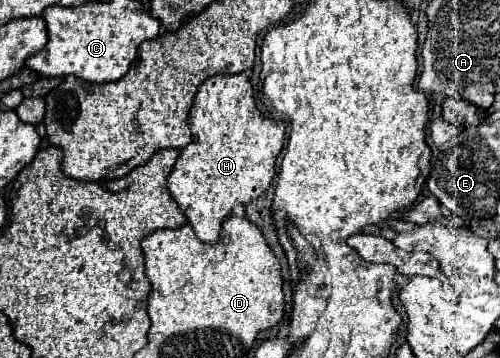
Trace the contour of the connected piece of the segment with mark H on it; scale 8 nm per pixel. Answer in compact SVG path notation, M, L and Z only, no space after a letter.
M220 74L208 78L206 84L198 88L194 106L190 108L190 128L192 128L192 142L180 150L180 156L174 164L172 174L168 176L168 190L178 202L180 210L186 214L188 222L192 224L196 236L202 242L218 244L222 222L232 214L232 208L236 204L246 206L248 202L256 200L266 192L274 178L274 164L276 156L282 150L284 144L284 124L274 124L272 120L262 118L262 114L256 110L254 98L252 98L252 84L248 82L246 74Z

